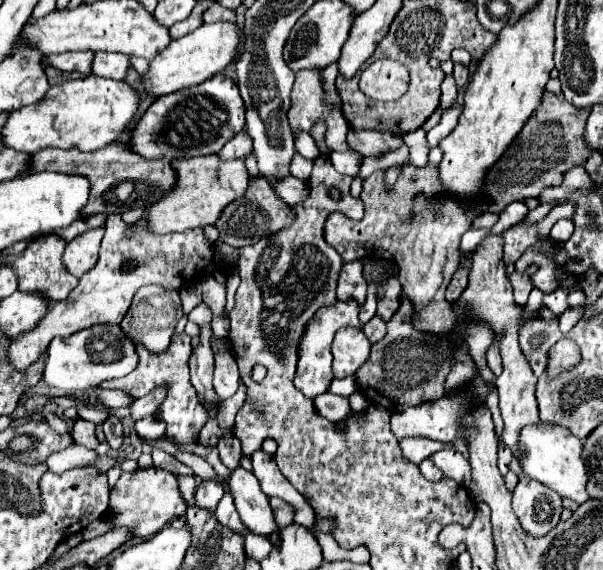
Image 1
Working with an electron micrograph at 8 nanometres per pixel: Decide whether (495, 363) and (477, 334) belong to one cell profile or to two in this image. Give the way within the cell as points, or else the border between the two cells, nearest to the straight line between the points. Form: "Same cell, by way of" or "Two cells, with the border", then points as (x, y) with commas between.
Two cells, with the border (495, 345), (491, 346), (491, 348), (489, 348), (488, 352), (486, 353), (486, 363), (488, 364), (488, 367), (494, 372), (495, 378)

